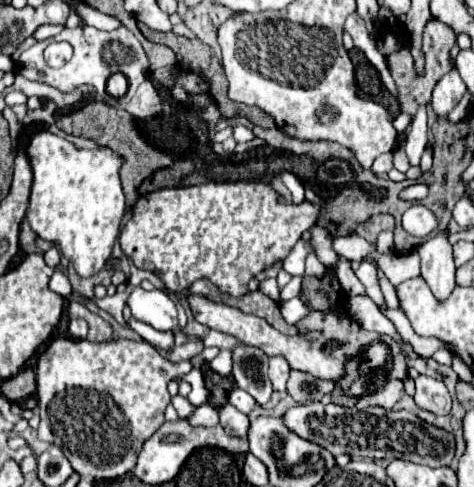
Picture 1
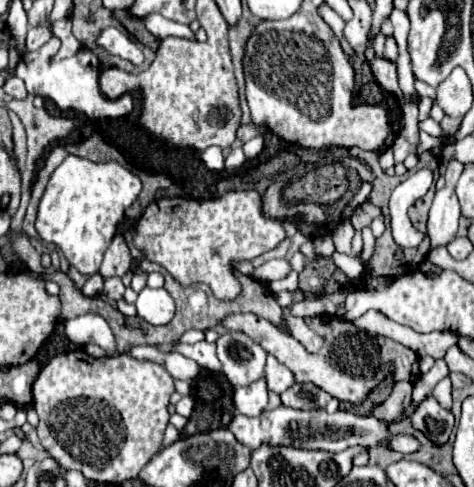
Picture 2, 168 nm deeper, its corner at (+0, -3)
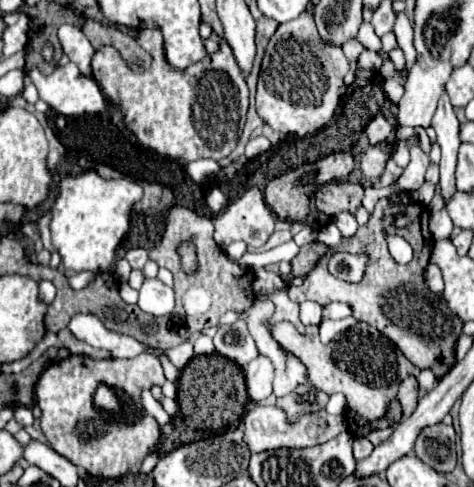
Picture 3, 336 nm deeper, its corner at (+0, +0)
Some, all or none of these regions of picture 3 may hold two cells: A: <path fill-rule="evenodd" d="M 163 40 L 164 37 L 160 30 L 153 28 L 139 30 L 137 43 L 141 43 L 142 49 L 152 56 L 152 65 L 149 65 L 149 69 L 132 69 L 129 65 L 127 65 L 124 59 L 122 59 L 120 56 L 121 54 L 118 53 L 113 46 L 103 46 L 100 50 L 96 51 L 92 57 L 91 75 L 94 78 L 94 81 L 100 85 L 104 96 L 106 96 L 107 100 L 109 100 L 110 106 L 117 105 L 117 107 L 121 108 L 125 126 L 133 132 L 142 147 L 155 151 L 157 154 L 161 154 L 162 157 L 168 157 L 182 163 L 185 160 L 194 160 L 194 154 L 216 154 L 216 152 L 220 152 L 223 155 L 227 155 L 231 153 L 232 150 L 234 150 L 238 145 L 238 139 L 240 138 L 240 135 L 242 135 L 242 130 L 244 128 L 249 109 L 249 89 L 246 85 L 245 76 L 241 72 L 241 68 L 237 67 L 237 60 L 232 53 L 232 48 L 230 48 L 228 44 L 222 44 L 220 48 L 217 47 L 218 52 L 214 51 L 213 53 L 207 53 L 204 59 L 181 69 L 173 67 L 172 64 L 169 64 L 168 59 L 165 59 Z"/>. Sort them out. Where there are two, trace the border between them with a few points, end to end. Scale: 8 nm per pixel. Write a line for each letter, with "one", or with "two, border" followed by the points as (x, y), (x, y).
A: one

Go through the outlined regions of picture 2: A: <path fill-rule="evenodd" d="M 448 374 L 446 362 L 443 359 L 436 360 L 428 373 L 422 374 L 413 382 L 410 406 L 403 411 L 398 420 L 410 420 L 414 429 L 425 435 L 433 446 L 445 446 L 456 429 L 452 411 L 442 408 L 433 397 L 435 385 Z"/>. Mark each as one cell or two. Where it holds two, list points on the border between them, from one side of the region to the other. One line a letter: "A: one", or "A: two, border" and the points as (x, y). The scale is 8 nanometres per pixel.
A: two, border (432, 396), (428, 396), (413, 411), (409, 419)

